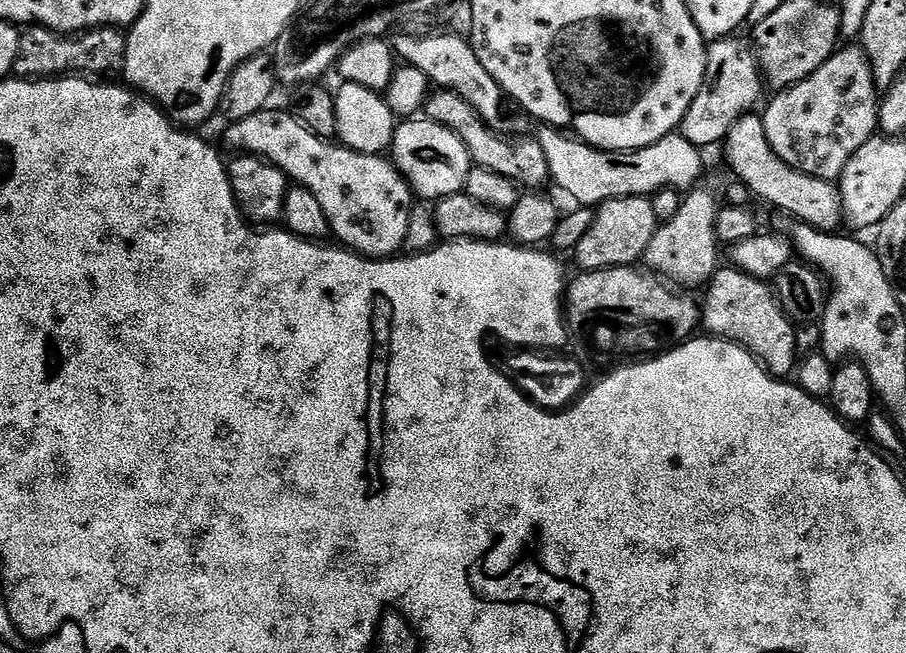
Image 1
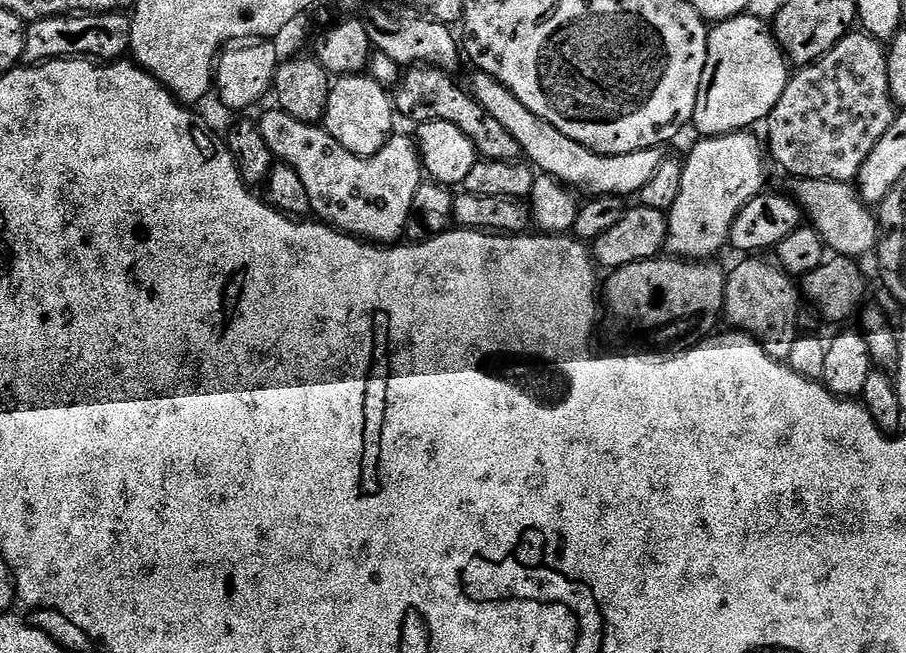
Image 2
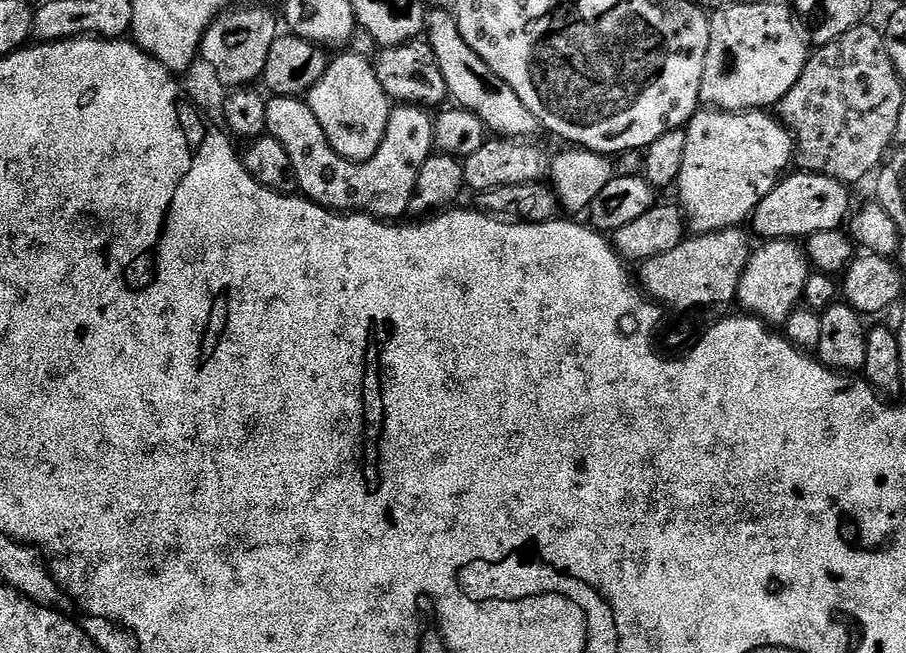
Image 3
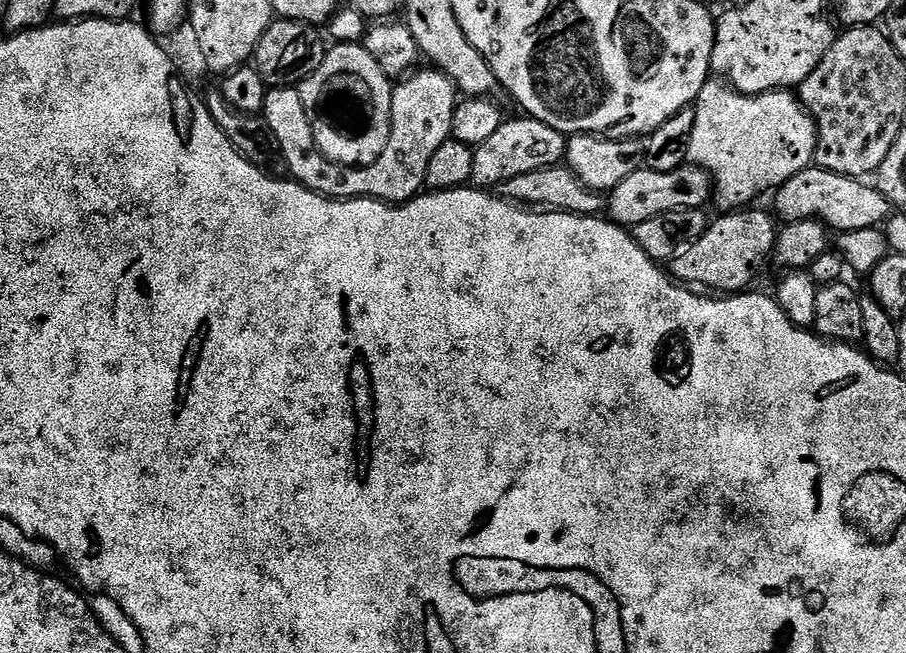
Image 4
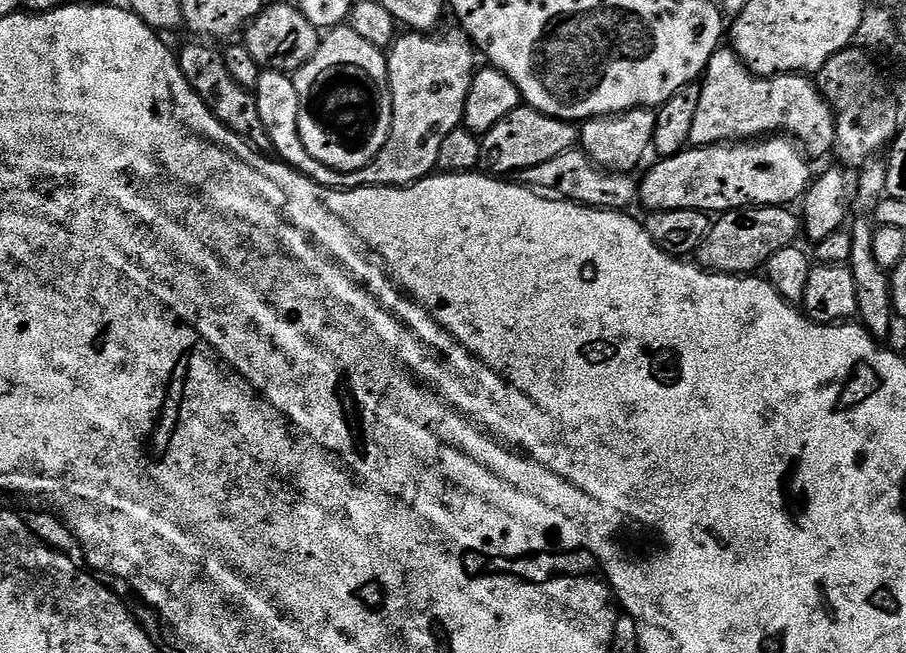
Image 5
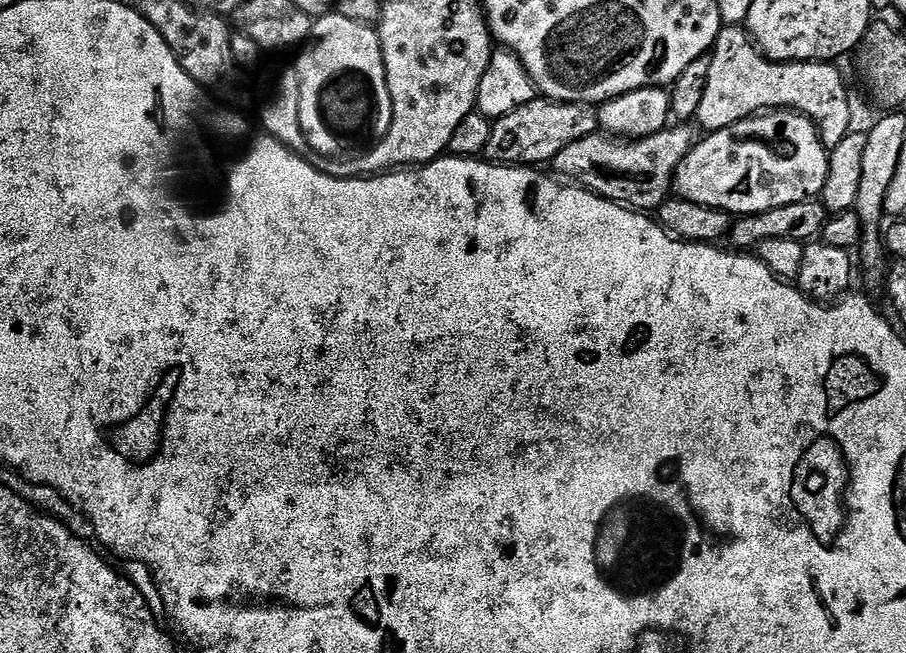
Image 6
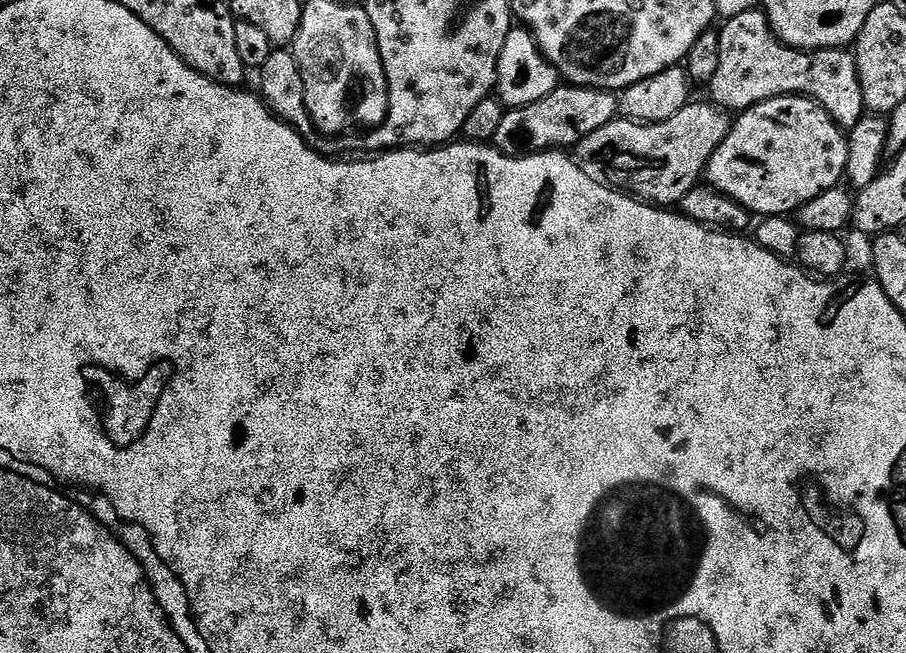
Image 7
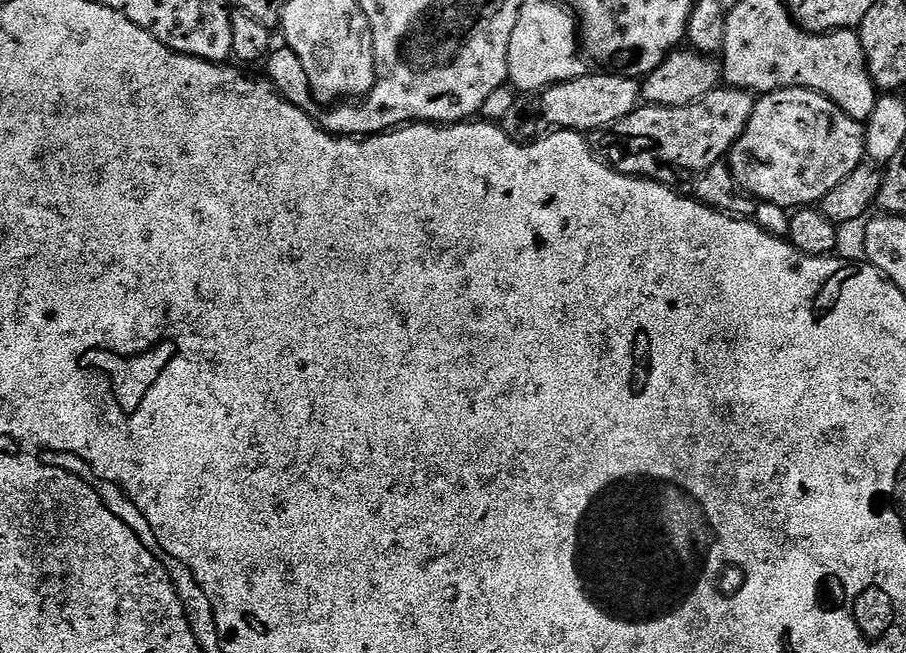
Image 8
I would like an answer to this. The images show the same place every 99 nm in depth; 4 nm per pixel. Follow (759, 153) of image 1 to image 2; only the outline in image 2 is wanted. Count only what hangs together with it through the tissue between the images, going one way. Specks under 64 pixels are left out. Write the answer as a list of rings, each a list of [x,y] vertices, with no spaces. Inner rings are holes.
[[[797,179],[792,188],[791,195],[795,203],[802,209],[803,215],[810,219],[811,227],[815,228],[818,235],[824,239],[825,249],[831,250],[836,256],[847,256],[849,258],[861,258],[867,252],[877,251],[878,241],[882,236],[882,228],[878,223],[873,209],[860,197],[859,191],[849,182],[838,182],[837,180],[802,180]]]

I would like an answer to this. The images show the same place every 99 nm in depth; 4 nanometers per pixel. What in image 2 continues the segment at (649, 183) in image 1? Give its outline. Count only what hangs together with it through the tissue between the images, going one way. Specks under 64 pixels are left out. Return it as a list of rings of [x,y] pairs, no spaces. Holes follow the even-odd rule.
[[[479,70],[473,71],[473,73],[472,85],[470,85],[472,97],[484,107],[484,112],[490,114],[490,118],[496,119],[502,126],[506,126],[506,130],[510,130],[511,136],[518,142],[523,155],[526,157],[527,163],[545,176],[558,178],[563,184],[568,185],[573,190],[579,190],[581,188],[582,191],[588,192],[584,194],[587,194],[589,197],[635,197],[642,190],[642,186],[646,186],[646,182],[650,182],[650,177],[654,175],[654,170],[658,170],[658,166],[666,158],[665,153],[660,148],[634,150],[630,154],[618,154],[617,156],[603,156],[602,154],[598,154],[594,150],[590,150],[586,146],[574,142],[574,138],[566,138],[566,134],[562,134],[562,130],[558,130],[558,126],[550,126],[550,122],[538,118],[538,114],[534,114],[534,110],[526,110],[526,106],[522,106],[522,102],[518,102],[518,98],[513,92],[504,84],[497,82],[490,74]]]

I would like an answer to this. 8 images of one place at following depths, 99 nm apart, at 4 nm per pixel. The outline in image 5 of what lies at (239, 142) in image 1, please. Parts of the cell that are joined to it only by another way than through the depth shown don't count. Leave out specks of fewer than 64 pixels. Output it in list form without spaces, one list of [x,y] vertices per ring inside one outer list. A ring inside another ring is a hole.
[[[452,26],[449,32],[441,31],[439,34],[425,34],[422,32],[405,31],[395,37],[394,43],[387,53],[388,57],[388,87],[392,90],[392,125],[388,141],[383,150],[369,162],[360,172],[335,172],[330,166],[322,166],[318,158],[313,158],[310,150],[302,143],[298,134],[298,90],[295,79],[286,72],[261,71],[255,86],[256,101],[258,102],[258,115],[262,117],[262,126],[266,126],[266,134],[272,143],[271,151],[277,152],[279,159],[293,168],[295,172],[302,173],[306,178],[318,182],[327,188],[367,188],[369,186],[387,186],[389,188],[404,188],[437,171],[438,153],[442,142],[464,122],[464,107],[466,94],[470,94],[470,82],[477,71],[478,52],[464,29]]]

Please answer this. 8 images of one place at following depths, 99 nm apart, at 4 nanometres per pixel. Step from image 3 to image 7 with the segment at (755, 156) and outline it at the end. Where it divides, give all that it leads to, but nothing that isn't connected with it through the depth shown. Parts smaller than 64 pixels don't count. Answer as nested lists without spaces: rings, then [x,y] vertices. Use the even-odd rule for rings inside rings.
[[[759,7],[748,13],[740,14],[738,17],[725,19],[722,26],[724,28],[719,29],[722,51],[720,52],[718,74],[714,74],[710,85],[711,103],[729,113],[739,114],[770,98],[809,96],[811,100],[824,107],[826,114],[830,114],[830,118],[834,118],[834,122],[839,128],[847,130],[858,126],[858,122],[866,114],[866,109],[863,104],[862,85],[859,82],[856,57],[848,48],[818,48],[815,50],[792,48],[772,33],[772,28],[768,25],[767,14]]]

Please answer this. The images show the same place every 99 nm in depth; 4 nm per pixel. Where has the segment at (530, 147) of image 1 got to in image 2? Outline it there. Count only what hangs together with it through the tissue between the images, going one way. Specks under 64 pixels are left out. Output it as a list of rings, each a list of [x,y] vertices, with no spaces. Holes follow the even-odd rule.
[[[417,64],[409,67],[403,73],[402,79],[394,92],[394,108],[404,116],[412,115],[416,122],[425,120],[441,120],[450,122],[466,134],[476,147],[477,157],[498,162],[516,162],[521,159],[522,151],[516,139],[511,136],[510,130],[502,126],[490,114],[484,112],[484,107],[472,97],[471,91],[459,88],[451,80],[445,69],[430,64]]]

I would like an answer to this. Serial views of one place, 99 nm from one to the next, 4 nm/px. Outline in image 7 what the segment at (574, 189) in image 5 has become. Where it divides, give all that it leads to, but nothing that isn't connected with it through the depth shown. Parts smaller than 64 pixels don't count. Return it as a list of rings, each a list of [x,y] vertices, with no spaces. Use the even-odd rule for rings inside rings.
[[[689,102],[682,110],[678,110],[678,114],[674,114],[674,118],[666,118],[666,122],[639,124],[636,120],[623,118],[612,120],[606,126],[602,126],[602,130],[586,134],[582,142],[575,144],[574,156],[582,165],[584,172],[590,174],[590,178],[600,180],[603,177],[611,187],[623,190],[649,204],[676,206],[682,198],[686,198],[686,194],[690,194],[692,188],[701,183],[710,158],[714,150],[722,146],[729,127],[730,116],[725,109],[711,102]]]

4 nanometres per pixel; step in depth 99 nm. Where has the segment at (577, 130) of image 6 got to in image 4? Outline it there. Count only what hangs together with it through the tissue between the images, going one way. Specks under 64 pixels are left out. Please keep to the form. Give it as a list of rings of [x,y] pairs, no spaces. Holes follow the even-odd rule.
[[[523,118],[524,120],[505,119],[486,138],[486,142],[475,145],[474,170],[471,183],[481,190],[495,190],[499,184],[510,178],[518,178],[518,174],[530,174],[534,170],[557,167],[565,159],[568,141],[565,133],[554,130],[554,126],[546,126],[546,122]]]

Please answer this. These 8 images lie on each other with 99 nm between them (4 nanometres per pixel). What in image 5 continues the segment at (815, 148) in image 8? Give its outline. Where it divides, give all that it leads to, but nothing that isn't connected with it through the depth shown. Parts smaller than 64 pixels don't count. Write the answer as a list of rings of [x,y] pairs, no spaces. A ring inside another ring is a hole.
[[[788,138],[689,146],[676,156],[655,162],[638,184],[639,203],[644,203],[648,212],[698,210],[723,214],[736,208],[788,206],[793,203],[791,200],[803,197],[814,179],[805,153]]]

